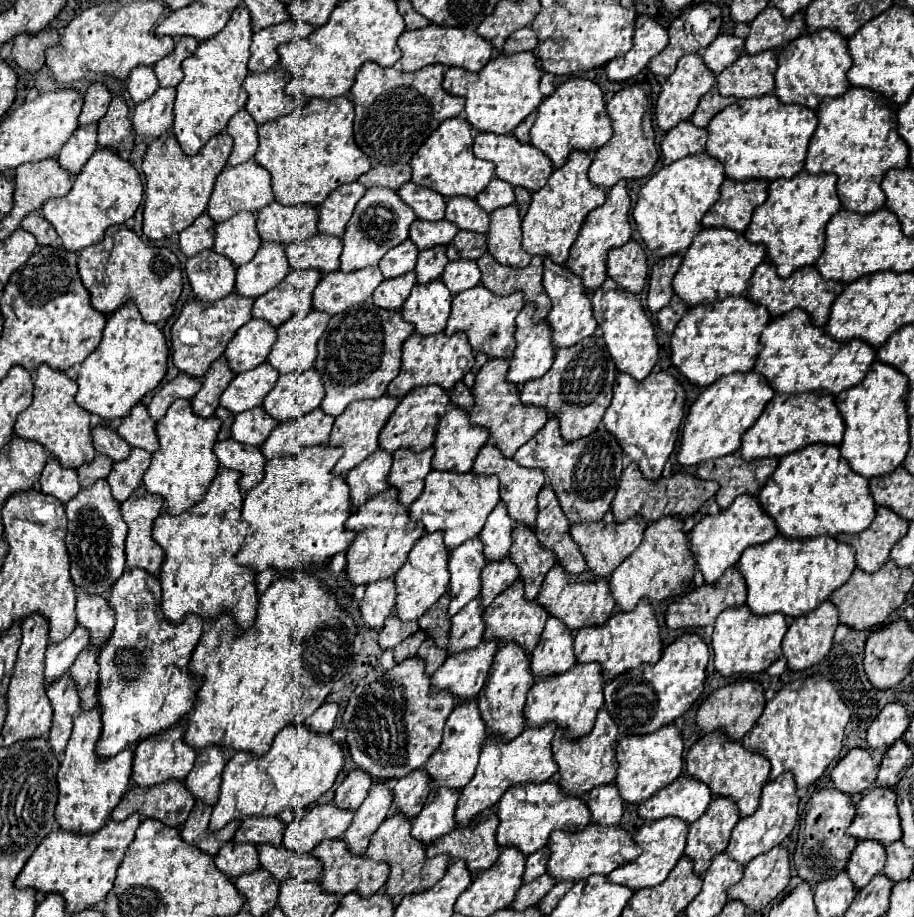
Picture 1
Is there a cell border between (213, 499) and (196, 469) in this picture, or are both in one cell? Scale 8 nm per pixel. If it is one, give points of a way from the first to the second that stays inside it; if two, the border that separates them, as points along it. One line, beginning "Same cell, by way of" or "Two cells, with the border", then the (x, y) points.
Two cells, with the border (163, 512), (175, 516), (197, 504), (204, 497), (206, 490), (210, 488), (214, 478), (218, 475), (219, 467)

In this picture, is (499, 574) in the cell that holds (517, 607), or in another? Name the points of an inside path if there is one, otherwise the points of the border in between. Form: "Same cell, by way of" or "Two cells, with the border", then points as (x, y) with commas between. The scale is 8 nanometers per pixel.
Two cells, with the border (484, 609), (490, 606), (494, 598), (497, 598), (519, 579)

